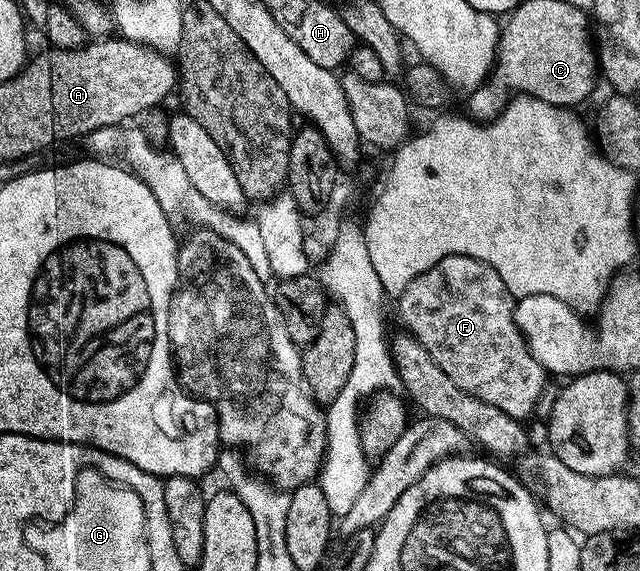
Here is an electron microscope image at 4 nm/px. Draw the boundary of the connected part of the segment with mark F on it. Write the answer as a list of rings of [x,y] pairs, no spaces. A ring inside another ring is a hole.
[[[464,254],[445,256],[440,262],[430,266],[429,272],[418,274],[413,280],[413,284],[409,284],[409,288],[405,288],[405,292],[398,295],[397,302],[399,302],[399,318],[407,325],[404,327],[422,344],[425,352],[429,352],[429,356],[433,356],[437,368],[441,368],[441,372],[445,372],[445,376],[449,376],[449,380],[453,380],[453,384],[457,384],[457,388],[485,400],[485,404],[493,404],[493,408],[501,408],[501,412],[520,420],[527,420],[527,417],[534,412],[535,405],[538,404],[539,397],[543,394],[543,388],[549,381],[549,375],[543,369],[542,364],[529,352],[527,342],[523,339],[522,332],[517,328],[515,323],[516,299],[511,297],[509,288],[505,288],[505,280],[501,280],[501,276],[497,276],[497,272],[493,268],[489,268],[489,264]]]

